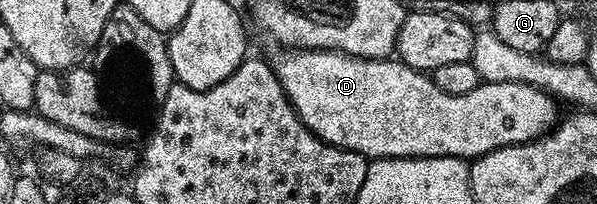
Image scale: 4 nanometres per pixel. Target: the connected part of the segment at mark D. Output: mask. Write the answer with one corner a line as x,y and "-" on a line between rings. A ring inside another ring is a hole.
280,48
277,54
270,58
270,65
290,104
296,109
296,114
304,121
304,126
312,133
317,134
324,142
331,146
337,146
343,150
353,150
371,160
374,158
437,158
438,156
450,156
451,158
463,158
475,160
483,154
494,152
498,148
517,146
523,142
533,142
535,138
543,138
557,125
556,118
557,99
545,90
540,90
529,83
490,83
481,81
474,88
474,92
462,92
462,96
450,96
434,84
427,73
410,68
406,63
387,58
356,58
353,54
342,54
339,50
302,50
299,48

